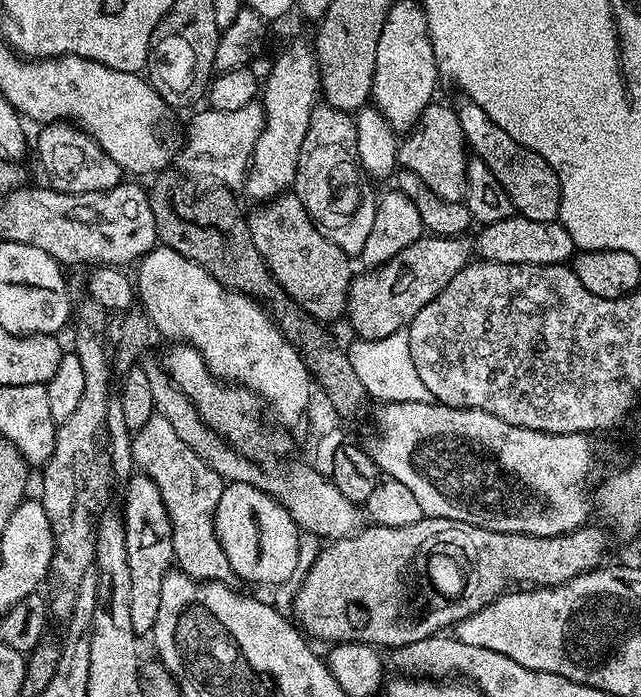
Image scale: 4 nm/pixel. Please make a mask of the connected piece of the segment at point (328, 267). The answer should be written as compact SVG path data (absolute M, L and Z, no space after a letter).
M295 194L273 196L261 203L260 208L246 223L258 254L264 259L272 277L314 319L321 322L336 320L345 315L348 307L348 287L353 282L353 261L330 238L316 229L316 223L308 217L306 206Z

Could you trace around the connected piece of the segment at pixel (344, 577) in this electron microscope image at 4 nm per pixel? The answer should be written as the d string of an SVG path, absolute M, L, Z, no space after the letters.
M425 516L424 519L410 526L382 526L381 524L364 526L349 535L337 536L327 541L328 545L317 554L316 561L309 566L308 573L305 574L304 581L301 582L300 589L297 590L296 597L292 600L293 613L291 612L291 615L295 623L309 637L317 636L320 640L332 640L331 642L355 642L373 646L385 644L386 647L392 648L391 650L399 650L405 644L413 644L427 636L435 636L441 630L451 629L457 622L465 620L467 616L473 616L475 612L482 610L509 590L516 590L521 586L531 586L533 589L556 588L559 584L570 582L574 578L601 567L605 563L604 555L608 552L608 536L602 529L592 527L577 528L576 531L566 536L527 536L521 532L495 532L466 522L433 516Z

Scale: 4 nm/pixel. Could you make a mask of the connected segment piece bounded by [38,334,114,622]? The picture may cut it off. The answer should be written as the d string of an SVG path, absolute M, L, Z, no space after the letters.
M84 334L80 341L74 345L78 362L82 362L82 375L86 378L86 386L82 386L82 402L74 409L70 418L59 421L56 429L56 441L47 462L42 466L44 477L40 480L40 493L38 499L46 510L46 518L50 518L50 530L54 534L54 554L50 558L48 579L46 581L46 599L49 613L56 616L60 622L66 622L74 614L74 602L78 598L78 590L82 577L93 571L96 562L96 521L109 507L108 499L112 496L112 459L108 453L108 427L106 426L106 410L108 409L108 372L110 376L110 356L104 353L97 337Z

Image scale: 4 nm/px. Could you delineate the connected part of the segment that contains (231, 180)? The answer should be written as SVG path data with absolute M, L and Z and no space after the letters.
M253 102L242 110L203 110L186 124L186 135L178 157L178 165L196 180L213 180L236 190L243 185L252 163L252 151L264 129L264 105Z

